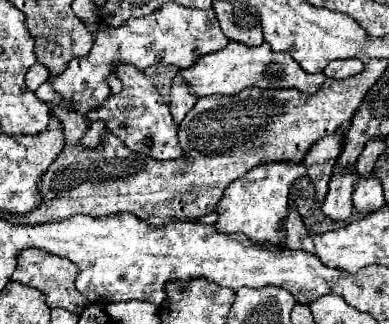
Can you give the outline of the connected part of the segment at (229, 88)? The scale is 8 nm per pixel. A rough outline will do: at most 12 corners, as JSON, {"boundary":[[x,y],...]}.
{"boundary":[[229,42],[177,70],[197,98],[245,88],[313,94],[307,74],[289,54]]}

